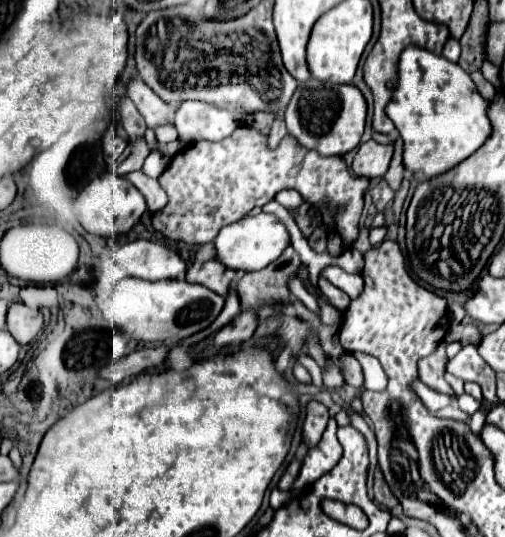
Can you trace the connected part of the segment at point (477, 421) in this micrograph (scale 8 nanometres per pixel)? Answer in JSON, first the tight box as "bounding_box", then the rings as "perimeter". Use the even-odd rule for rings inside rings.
{"bounding_box":[469,408,488,434],"perimeter":[[[481,408],[471,416],[469,426],[472,432],[474,432],[475,434],[480,433],[487,414],[488,414],[487,409]]]}

